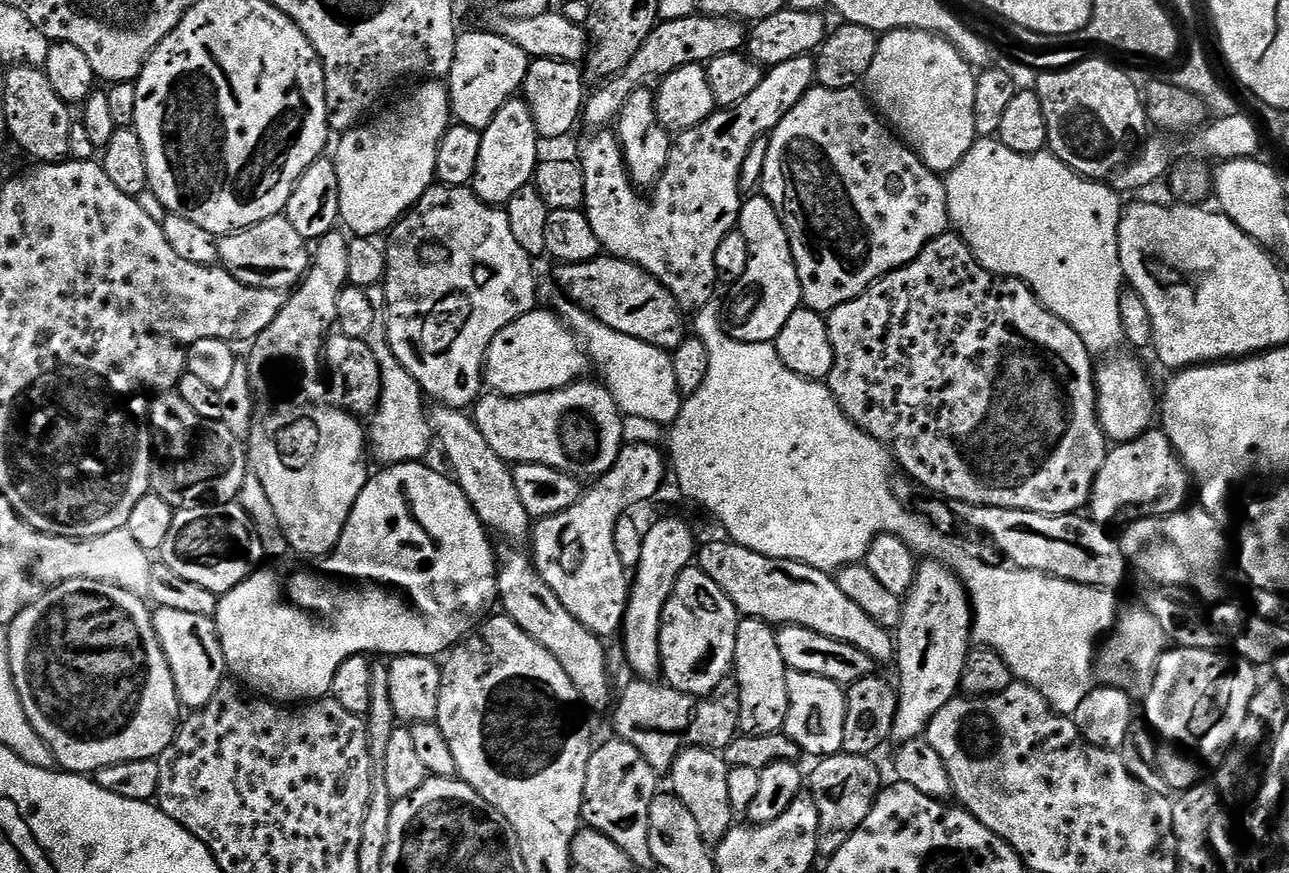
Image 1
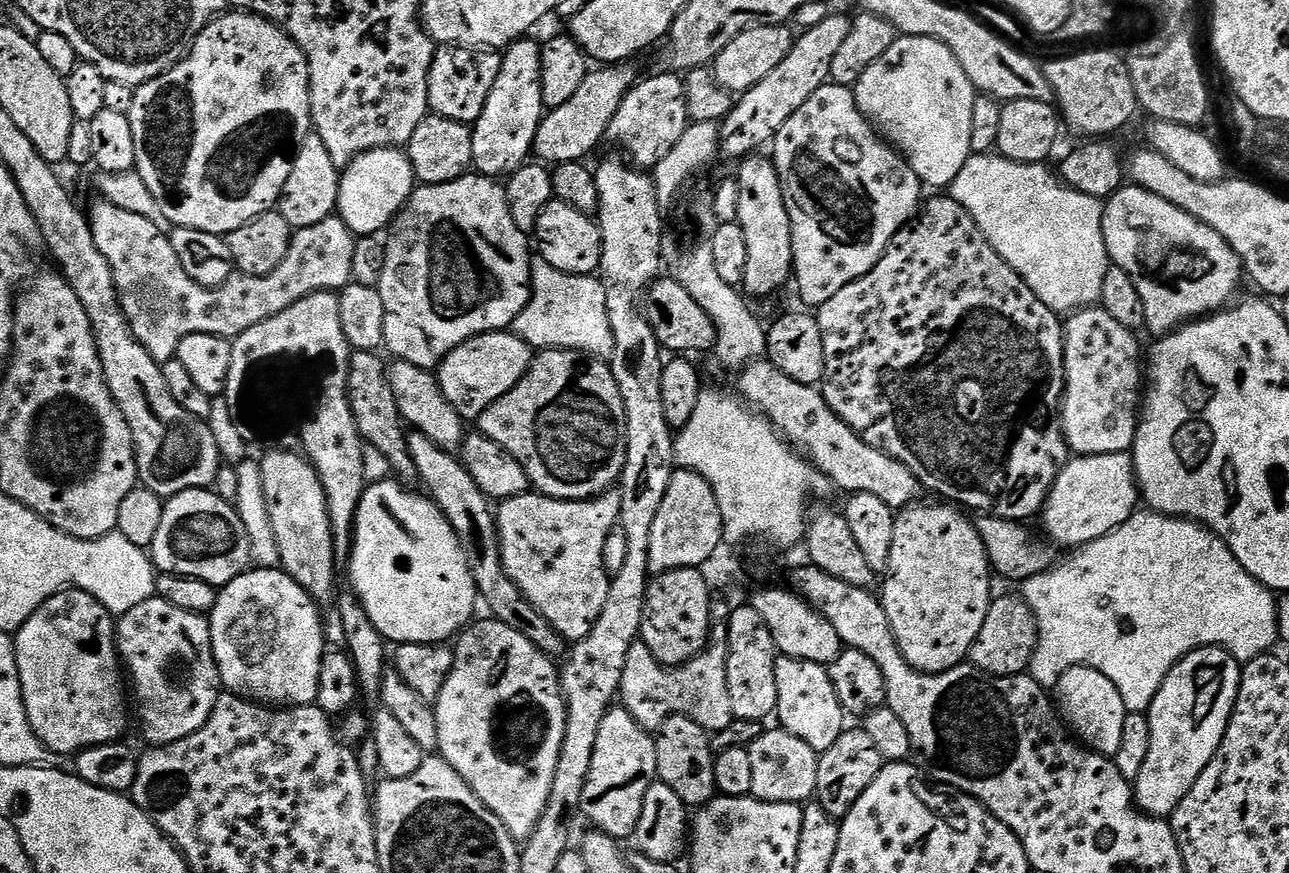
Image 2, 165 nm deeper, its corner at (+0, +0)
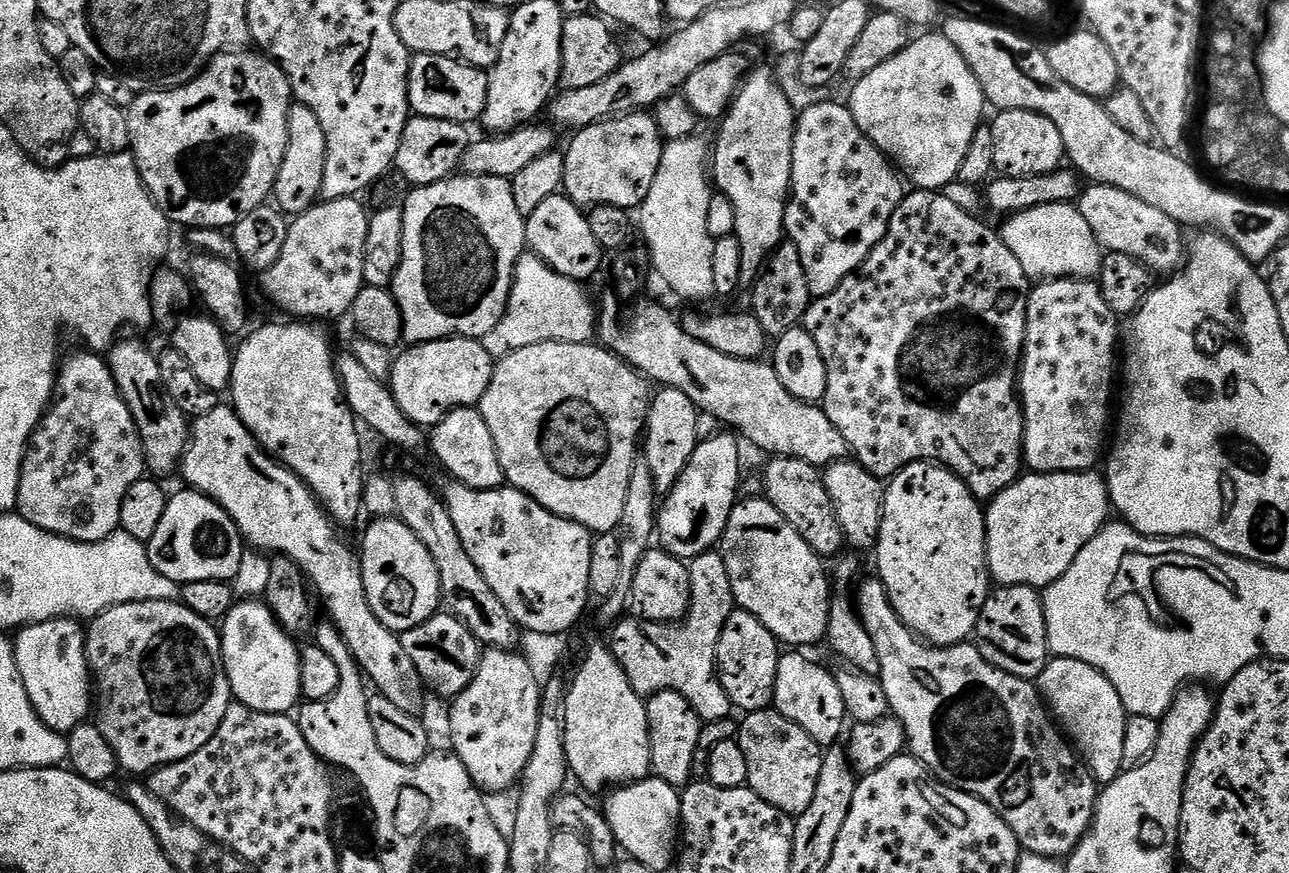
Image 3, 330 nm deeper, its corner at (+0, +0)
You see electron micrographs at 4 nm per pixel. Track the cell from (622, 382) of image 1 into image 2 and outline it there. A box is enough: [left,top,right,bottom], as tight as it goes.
[511,258,614,358]

